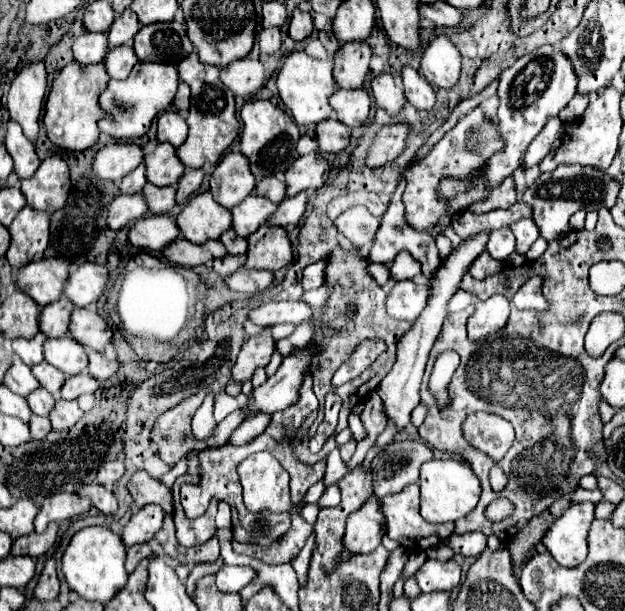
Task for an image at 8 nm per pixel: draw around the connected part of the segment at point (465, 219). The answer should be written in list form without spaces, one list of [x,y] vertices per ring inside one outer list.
[[[515,202],[507,210],[491,210],[485,214],[475,214],[467,208],[457,212],[457,216],[453,216],[453,230],[463,240],[467,240],[469,236],[477,236],[477,232],[493,232],[497,228],[509,228],[513,222],[529,216],[531,208],[523,202]]]

